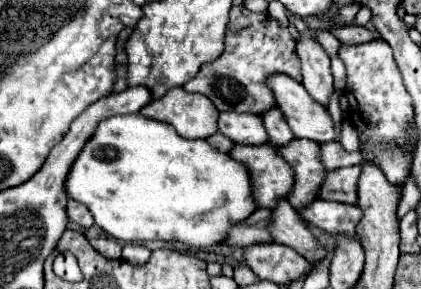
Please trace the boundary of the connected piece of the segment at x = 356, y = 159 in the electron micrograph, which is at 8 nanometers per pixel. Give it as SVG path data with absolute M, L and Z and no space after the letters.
M338 141L320 145L322 147L322 159L326 169L340 169L340 167L350 167L350 165L360 165L362 163L362 153L348 153Z

